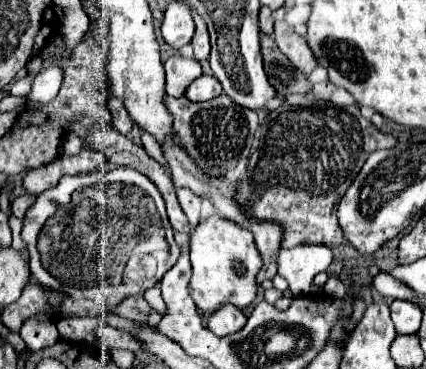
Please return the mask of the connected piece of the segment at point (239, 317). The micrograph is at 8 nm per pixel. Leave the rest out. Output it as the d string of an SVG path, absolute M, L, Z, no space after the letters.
M212 215L190 233L190 261L192 279L188 291L202 313L212 313L208 329L218 337L240 331L248 321L248 317L240 309L254 303L258 293L256 275L262 267L262 257L254 245L252 233L236 223Z

